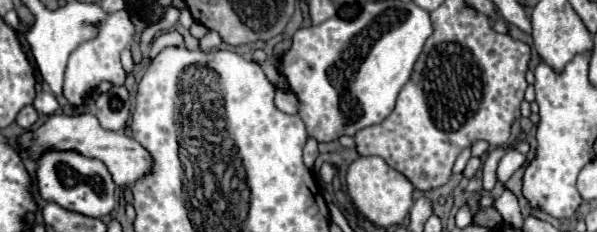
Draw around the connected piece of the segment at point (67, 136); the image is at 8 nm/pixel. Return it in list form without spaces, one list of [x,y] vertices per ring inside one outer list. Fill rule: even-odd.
[[[64,113],[52,115],[36,133],[24,133],[20,137],[20,145],[18,147],[30,149],[34,159],[38,159],[48,149],[58,149],[58,151],[76,149],[78,153],[82,153],[86,157],[100,159],[108,167],[108,171],[112,173],[114,183],[118,187],[132,185],[152,165],[150,153],[138,141],[134,141],[128,135],[124,135],[122,131],[106,131],[106,129],[102,129],[98,119],[94,115],[90,115],[90,113],[82,113],[82,115],[64,115]],[[34,137],[36,137],[36,141],[34,141]]]

